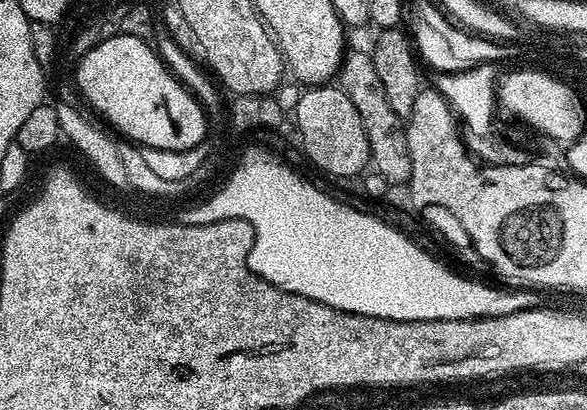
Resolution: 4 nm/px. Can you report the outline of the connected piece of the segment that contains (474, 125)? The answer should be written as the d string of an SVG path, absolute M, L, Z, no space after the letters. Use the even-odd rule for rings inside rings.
M493 64L473 66L466 70L456 70L454 73L435 72L432 81L442 98L450 104L455 117L460 122L462 140L467 149L487 165L507 165L516 167L527 164L528 157L522 149L517 149L510 141L505 141L494 130L494 107L496 108L496 82L499 80L499 70Z

